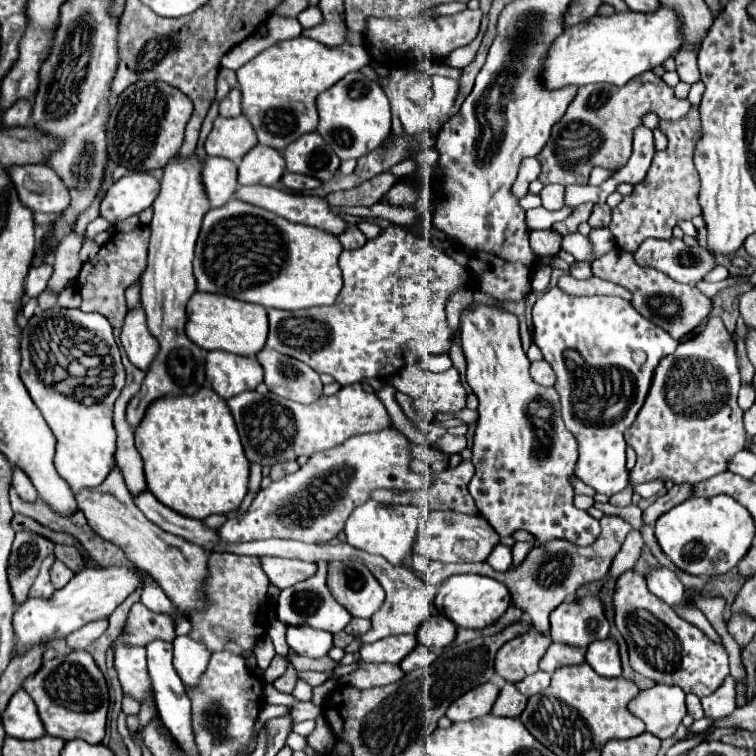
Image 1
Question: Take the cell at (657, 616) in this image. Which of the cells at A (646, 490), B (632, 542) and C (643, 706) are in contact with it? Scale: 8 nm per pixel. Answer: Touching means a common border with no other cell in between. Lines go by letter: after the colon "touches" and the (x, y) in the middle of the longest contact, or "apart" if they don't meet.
A: apart
B: touches (624, 572)
C: touches (673, 685)

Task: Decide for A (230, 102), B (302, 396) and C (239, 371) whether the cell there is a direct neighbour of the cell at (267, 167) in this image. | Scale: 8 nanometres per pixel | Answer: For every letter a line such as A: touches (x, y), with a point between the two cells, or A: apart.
A: apart
B: apart
C: apart

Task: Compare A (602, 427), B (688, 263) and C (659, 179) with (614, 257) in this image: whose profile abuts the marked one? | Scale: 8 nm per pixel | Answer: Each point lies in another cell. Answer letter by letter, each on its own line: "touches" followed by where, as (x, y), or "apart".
A: touches (652, 321)
B: touches (661, 271)
C: touches (624, 249)

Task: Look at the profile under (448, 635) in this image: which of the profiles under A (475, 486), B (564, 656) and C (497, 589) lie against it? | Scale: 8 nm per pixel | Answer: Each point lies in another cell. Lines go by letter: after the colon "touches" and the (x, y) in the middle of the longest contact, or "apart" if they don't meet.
A: apart
B: apart
C: touches (450, 619)

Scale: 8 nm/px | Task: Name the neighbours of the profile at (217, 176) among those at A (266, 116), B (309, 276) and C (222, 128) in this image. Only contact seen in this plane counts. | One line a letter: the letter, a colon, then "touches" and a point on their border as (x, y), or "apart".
A: apart
B: touches (223, 204)
C: touches (223, 157)

